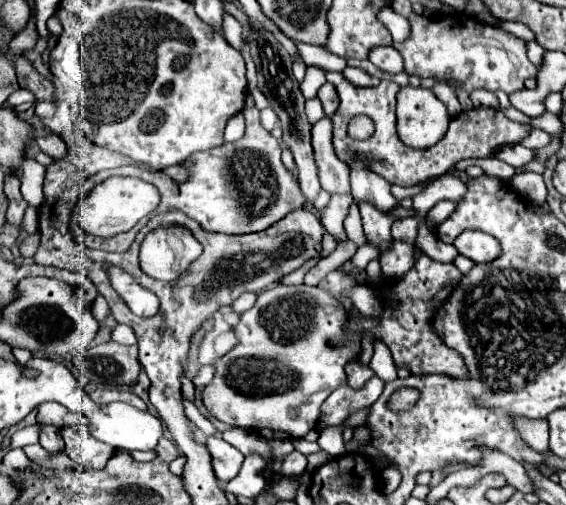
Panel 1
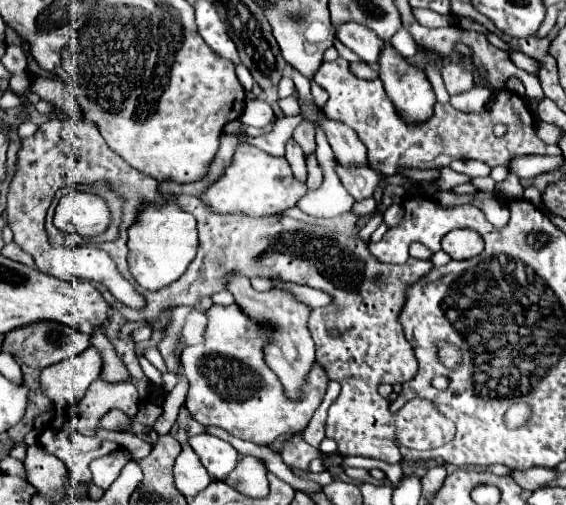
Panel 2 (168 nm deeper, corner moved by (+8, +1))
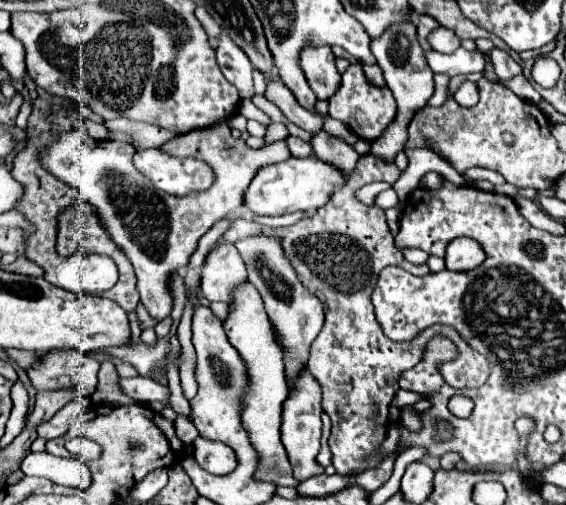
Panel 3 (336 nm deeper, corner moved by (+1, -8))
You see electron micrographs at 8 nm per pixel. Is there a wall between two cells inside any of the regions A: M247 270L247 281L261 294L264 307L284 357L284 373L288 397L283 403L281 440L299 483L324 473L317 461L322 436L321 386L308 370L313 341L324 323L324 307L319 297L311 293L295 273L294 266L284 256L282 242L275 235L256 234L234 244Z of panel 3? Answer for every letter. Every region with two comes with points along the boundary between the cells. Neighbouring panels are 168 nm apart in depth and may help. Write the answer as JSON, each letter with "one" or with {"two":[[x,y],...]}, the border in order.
{"A":{"two":[[307,368],[293,383],[293,389],[288,393]]}}

